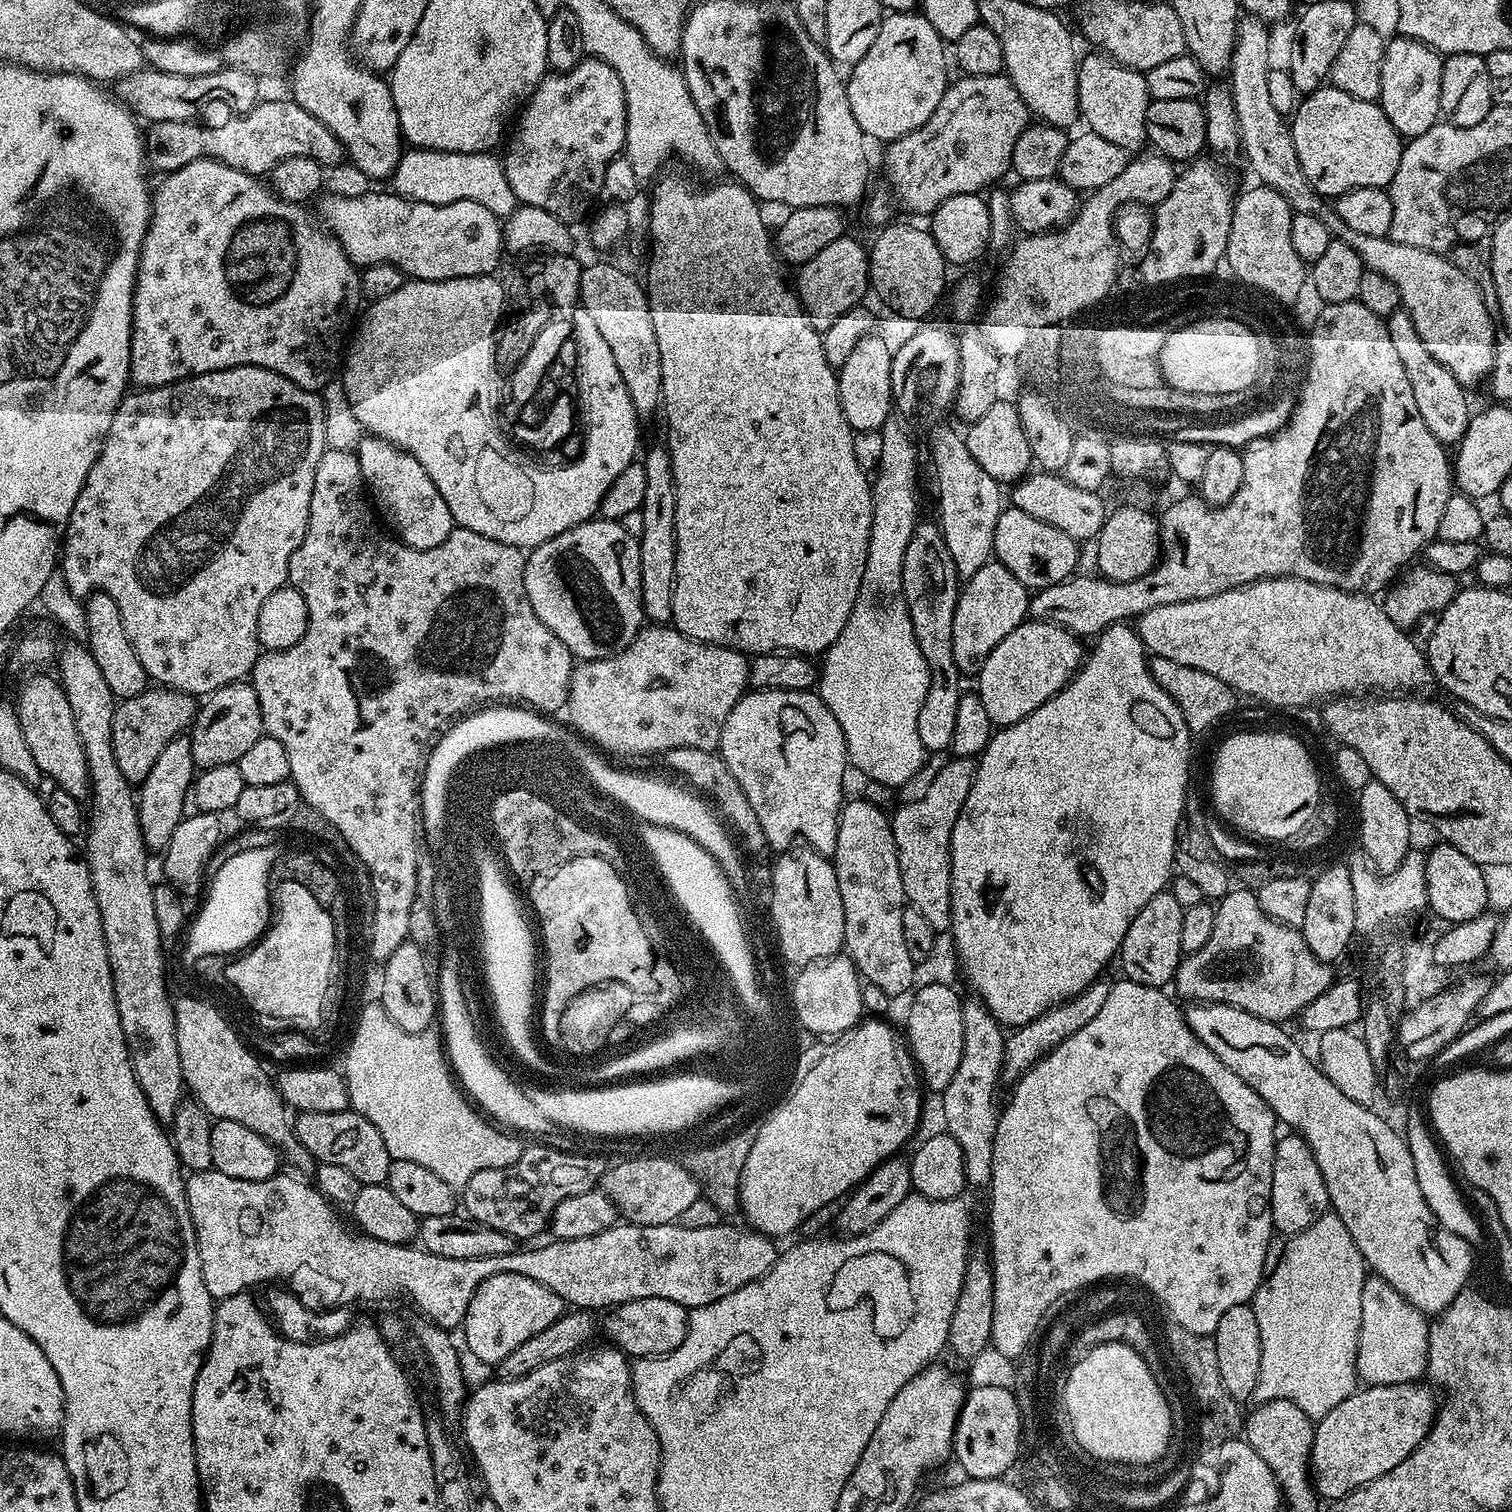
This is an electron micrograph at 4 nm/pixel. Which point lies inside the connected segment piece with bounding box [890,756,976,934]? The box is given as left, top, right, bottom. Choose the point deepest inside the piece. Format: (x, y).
(922, 827)

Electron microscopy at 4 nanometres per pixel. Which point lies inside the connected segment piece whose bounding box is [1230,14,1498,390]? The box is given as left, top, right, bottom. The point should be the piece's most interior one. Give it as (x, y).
(1449, 311)

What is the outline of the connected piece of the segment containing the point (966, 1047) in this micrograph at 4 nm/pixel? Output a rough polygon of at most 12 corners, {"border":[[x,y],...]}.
{"border":[[965,999],[939,1097],[971,1187],[991,1185],[1005,1029]]}

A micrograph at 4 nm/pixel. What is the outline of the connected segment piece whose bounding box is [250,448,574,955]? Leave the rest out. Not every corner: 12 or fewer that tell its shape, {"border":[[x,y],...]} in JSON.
{"border":[[314,470],[306,634],[250,683],[301,801],[409,939],[422,781],[459,720],[568,702],[526,556],[385,531]]}

